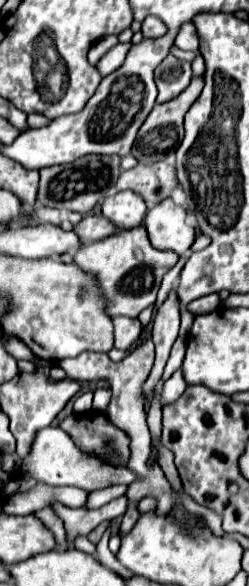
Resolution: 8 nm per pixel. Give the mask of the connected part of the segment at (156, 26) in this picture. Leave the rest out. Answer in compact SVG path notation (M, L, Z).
M147 16L145 20L143 20L143 36L145 38L159 38L159 36L163 36L165 32L167 32L167 26L159 20L159 18L155 18L155 16Z

